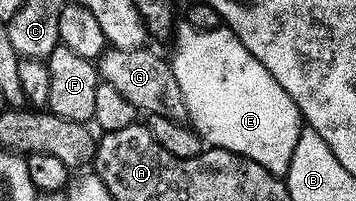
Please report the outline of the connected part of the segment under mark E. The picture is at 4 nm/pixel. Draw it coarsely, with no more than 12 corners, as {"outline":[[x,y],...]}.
{"outline":[[175,27],[170,64],[213,148],[285,178],[303,113],[230,28]]}

